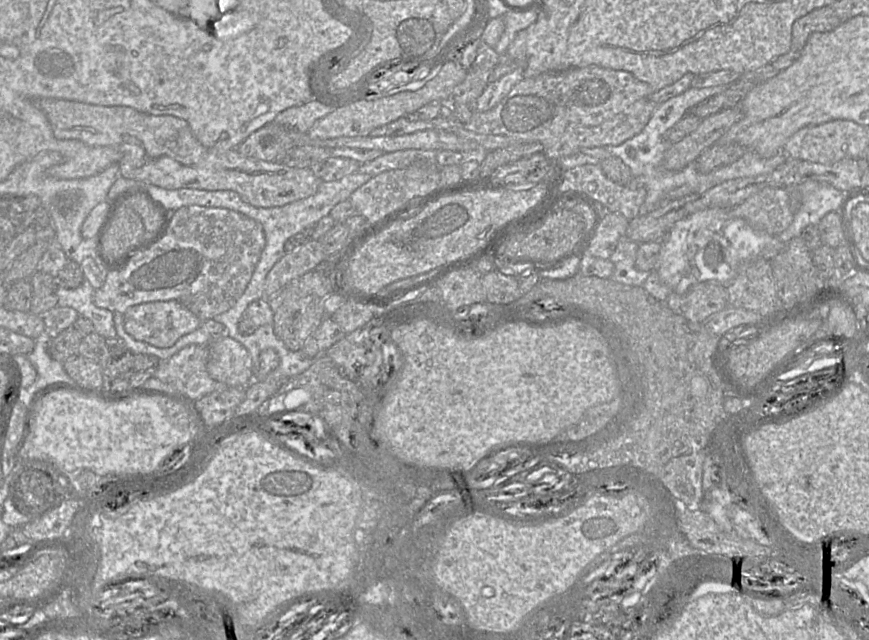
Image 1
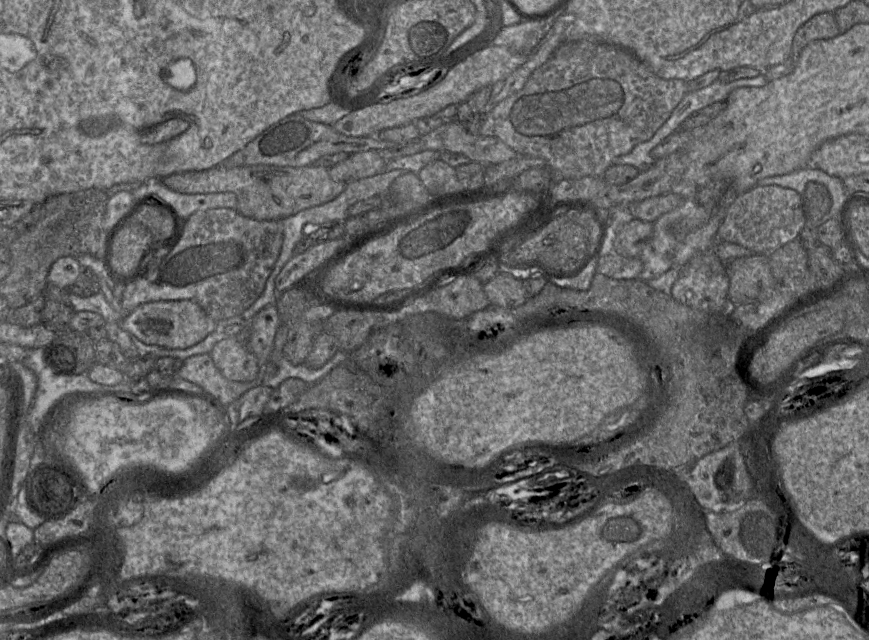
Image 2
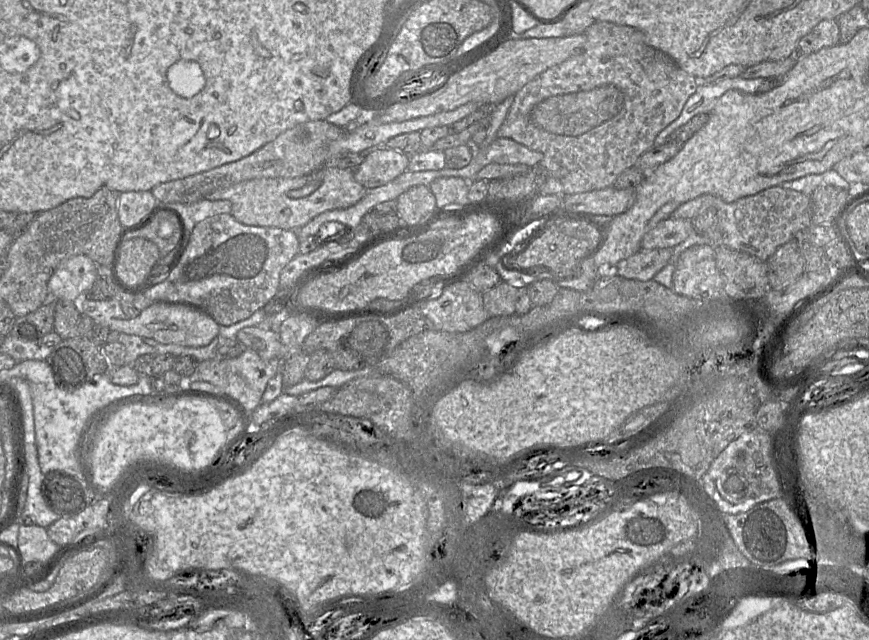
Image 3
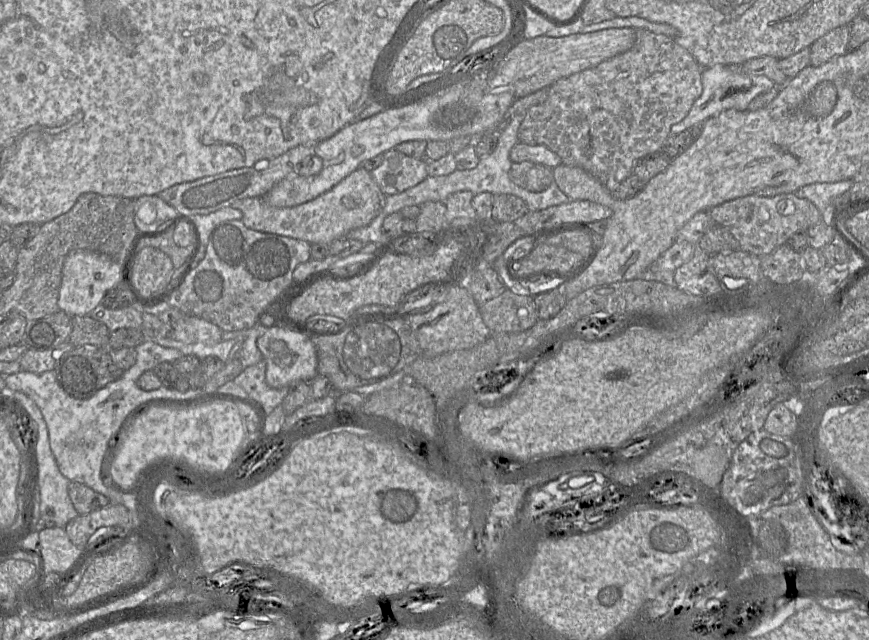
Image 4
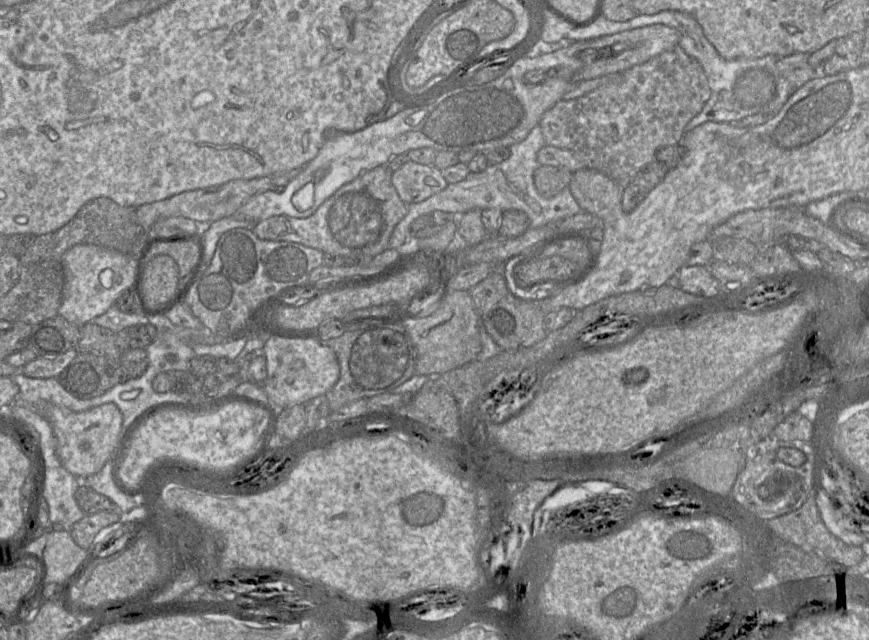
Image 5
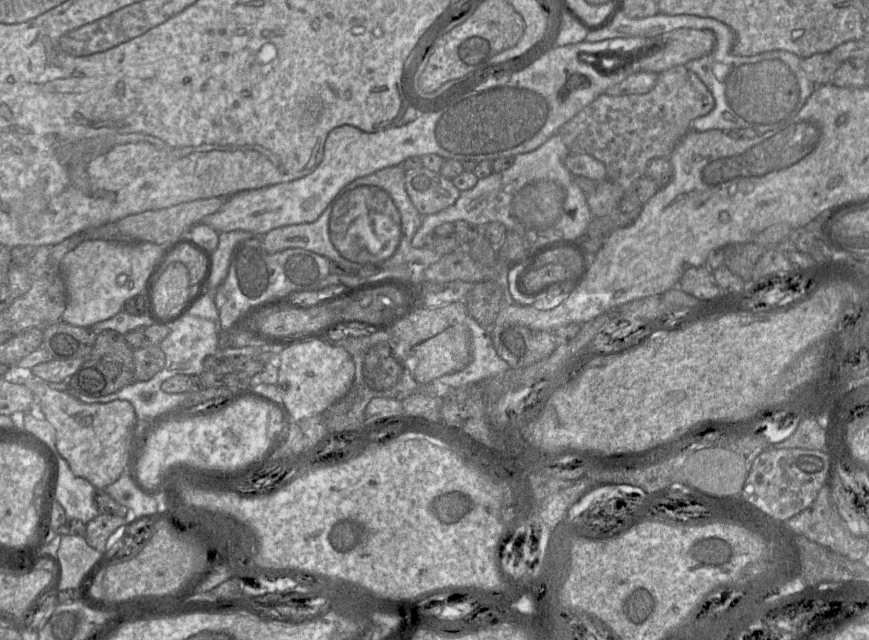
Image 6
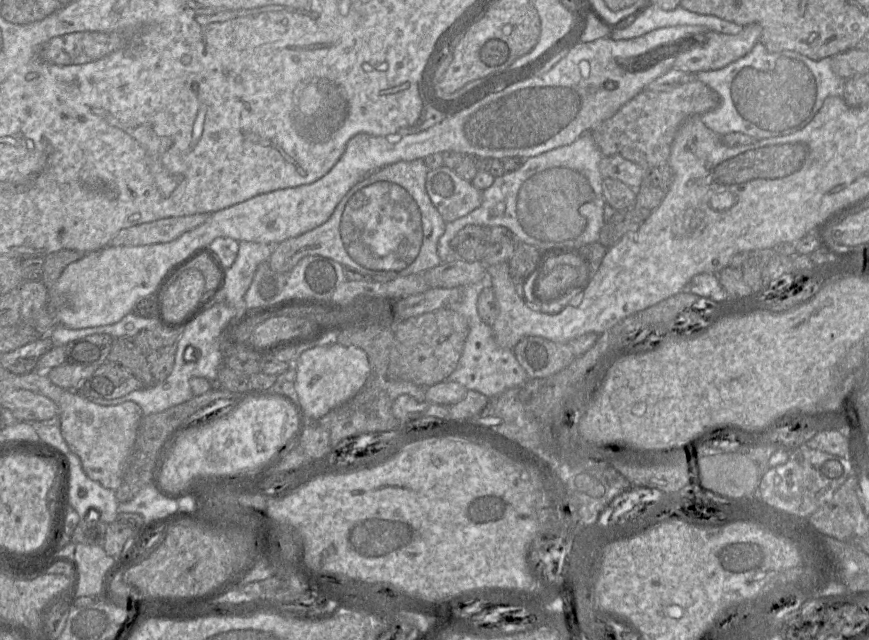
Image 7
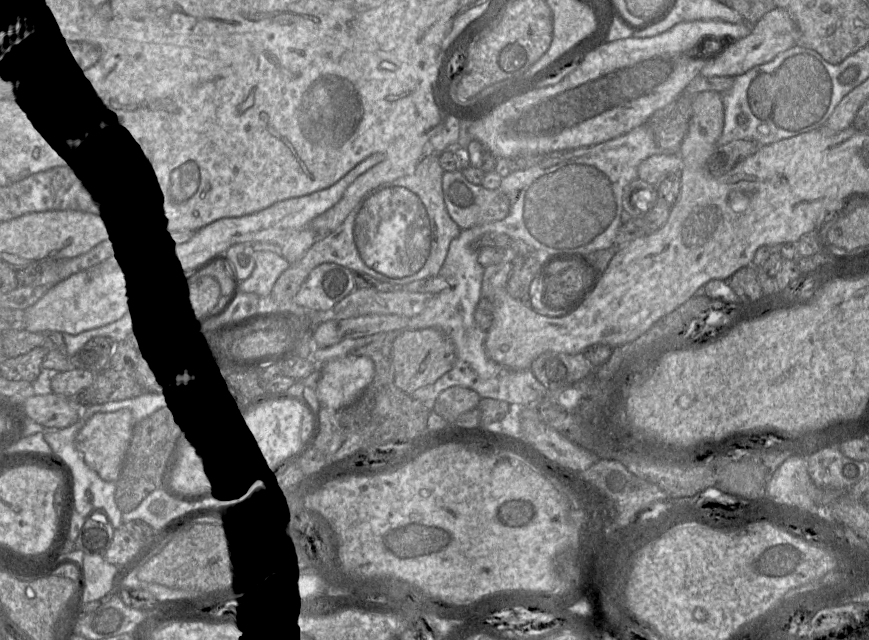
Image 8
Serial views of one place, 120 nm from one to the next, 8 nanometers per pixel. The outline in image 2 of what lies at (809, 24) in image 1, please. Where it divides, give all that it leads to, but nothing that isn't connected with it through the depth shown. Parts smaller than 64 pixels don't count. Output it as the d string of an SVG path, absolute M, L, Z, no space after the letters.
M819 13L804 23L795 33L791 56L799 56L803 48L811 41L830 39L840 34L833 13Z

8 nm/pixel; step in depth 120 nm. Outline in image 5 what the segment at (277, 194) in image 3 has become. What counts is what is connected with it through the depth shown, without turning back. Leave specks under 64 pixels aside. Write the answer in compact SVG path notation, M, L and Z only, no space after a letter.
M380 165L340 187L311 216L307 218L294 218L285 215L272 216L253 222L252 230L262 240L293 242L318 249L324 254L363 257L363 260L371 260L389 248L394 228L408 213L408 205L400 199L392 184L392 172L387 165Z

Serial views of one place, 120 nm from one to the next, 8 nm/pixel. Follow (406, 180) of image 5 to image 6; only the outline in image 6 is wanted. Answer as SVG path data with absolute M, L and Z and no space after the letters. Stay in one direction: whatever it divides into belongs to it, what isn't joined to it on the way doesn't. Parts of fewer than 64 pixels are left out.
M424 167L405 171L405 189L422 216L435 214L452 206L462 192L451 179Z

